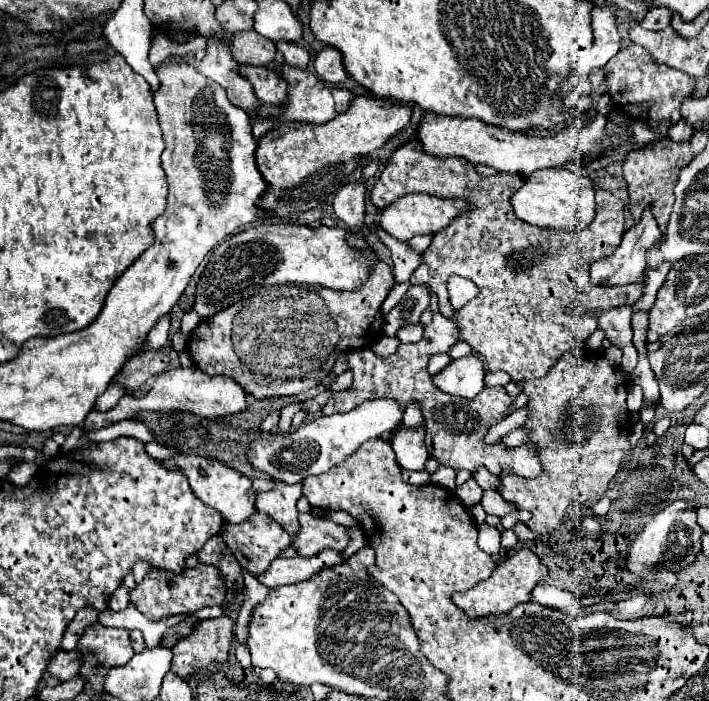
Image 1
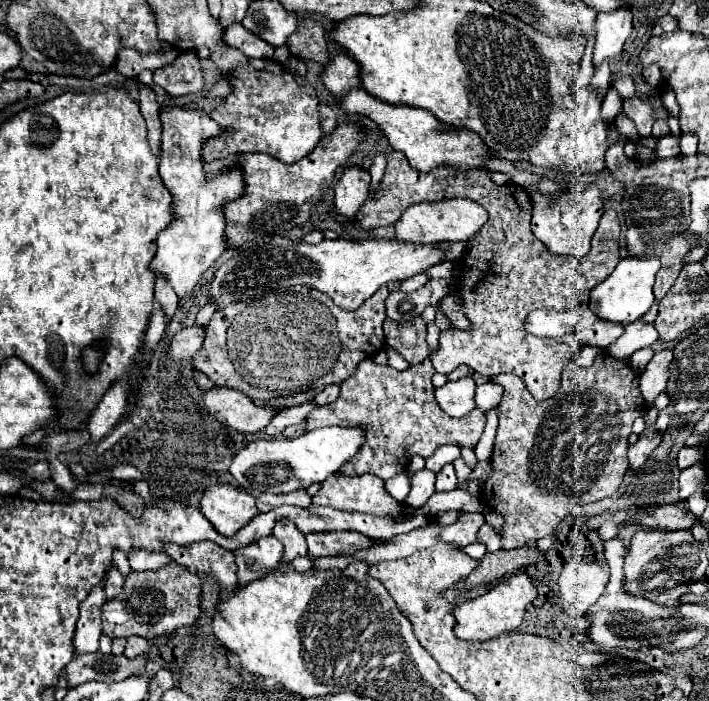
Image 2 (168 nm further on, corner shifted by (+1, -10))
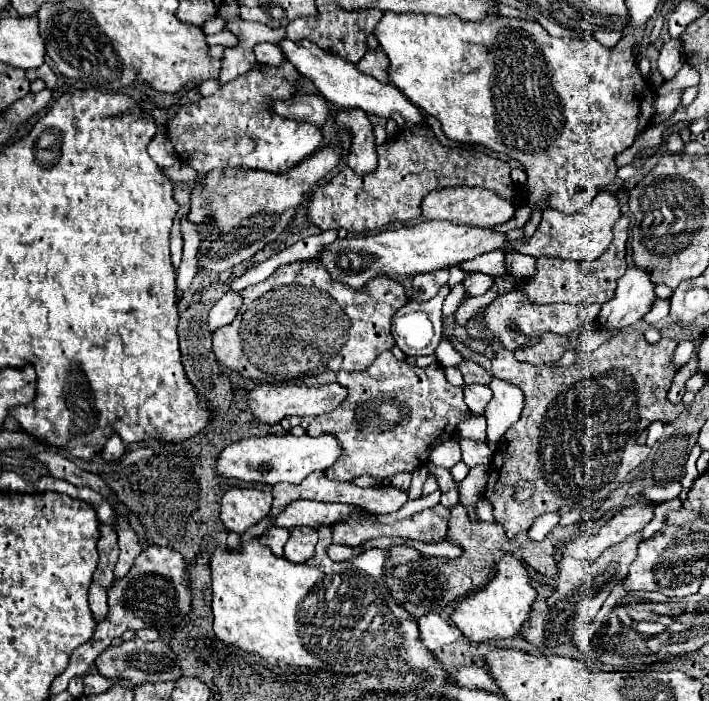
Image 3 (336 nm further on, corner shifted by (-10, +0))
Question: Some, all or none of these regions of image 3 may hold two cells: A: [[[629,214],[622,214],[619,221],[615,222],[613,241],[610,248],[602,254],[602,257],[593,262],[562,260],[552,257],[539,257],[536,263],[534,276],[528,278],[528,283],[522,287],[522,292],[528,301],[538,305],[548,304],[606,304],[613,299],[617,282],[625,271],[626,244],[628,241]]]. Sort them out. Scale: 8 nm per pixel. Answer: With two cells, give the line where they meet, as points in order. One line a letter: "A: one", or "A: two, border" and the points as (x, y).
A: one

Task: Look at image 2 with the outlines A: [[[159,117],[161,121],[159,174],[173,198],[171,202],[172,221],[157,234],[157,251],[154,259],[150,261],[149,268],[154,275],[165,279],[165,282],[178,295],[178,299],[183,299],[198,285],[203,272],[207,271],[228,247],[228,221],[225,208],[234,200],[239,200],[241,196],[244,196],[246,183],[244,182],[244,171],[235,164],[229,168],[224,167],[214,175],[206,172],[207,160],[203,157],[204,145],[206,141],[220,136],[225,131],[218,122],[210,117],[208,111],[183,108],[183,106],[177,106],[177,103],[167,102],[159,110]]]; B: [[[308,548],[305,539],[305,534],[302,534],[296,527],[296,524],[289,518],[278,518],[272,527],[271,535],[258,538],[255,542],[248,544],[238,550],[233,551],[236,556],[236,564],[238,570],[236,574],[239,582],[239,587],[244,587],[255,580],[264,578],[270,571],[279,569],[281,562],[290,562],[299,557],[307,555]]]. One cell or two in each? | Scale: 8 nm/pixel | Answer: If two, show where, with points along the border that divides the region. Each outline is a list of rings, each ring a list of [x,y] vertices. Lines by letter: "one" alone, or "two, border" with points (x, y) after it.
A: one
B: two, border (271, 535), (283, 547), (281, 558), (283, 560)

